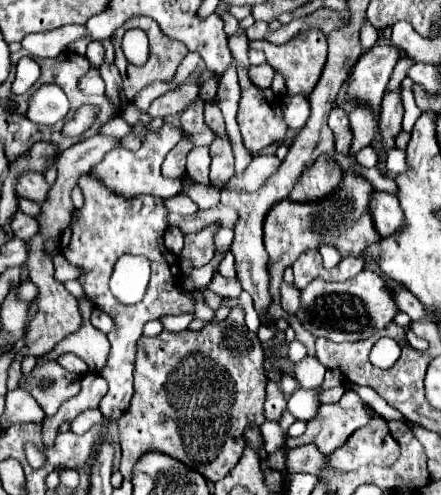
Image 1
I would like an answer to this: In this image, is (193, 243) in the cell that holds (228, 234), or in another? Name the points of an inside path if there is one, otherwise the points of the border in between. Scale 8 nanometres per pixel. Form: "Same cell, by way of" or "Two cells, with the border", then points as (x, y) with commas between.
Two cells, with the border (217, 251), (215, 235), (216, 232), (219, 230), (220, 226)

